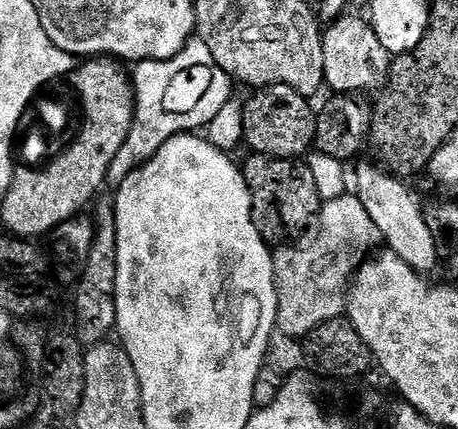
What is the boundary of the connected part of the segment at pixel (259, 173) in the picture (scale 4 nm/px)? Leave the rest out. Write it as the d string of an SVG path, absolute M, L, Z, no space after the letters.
M249 155L245 165L243 161L243 172L249 192L253 195L253 221L261 233L261 238L270 246L281 247L286 243L296 242L298 240L296 237L312 221L314 224L318 220L323 202L319 195L319 187L315 187L315 175L311 175L309 166L304 160L280 161L274 157Z

